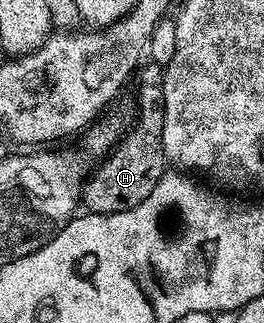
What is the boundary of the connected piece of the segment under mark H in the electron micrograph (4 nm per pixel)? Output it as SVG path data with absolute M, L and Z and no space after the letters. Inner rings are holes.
M146 62L137 69L138 121L130 133L123 135L101 161L98 169L87 175L82 185L81 207L96 214L116 214L140 206L144 198L156 190L160 178L167 171L168 161L162 145L164 122L164 68L161 64ZM146 64L146 65L145 65Z

